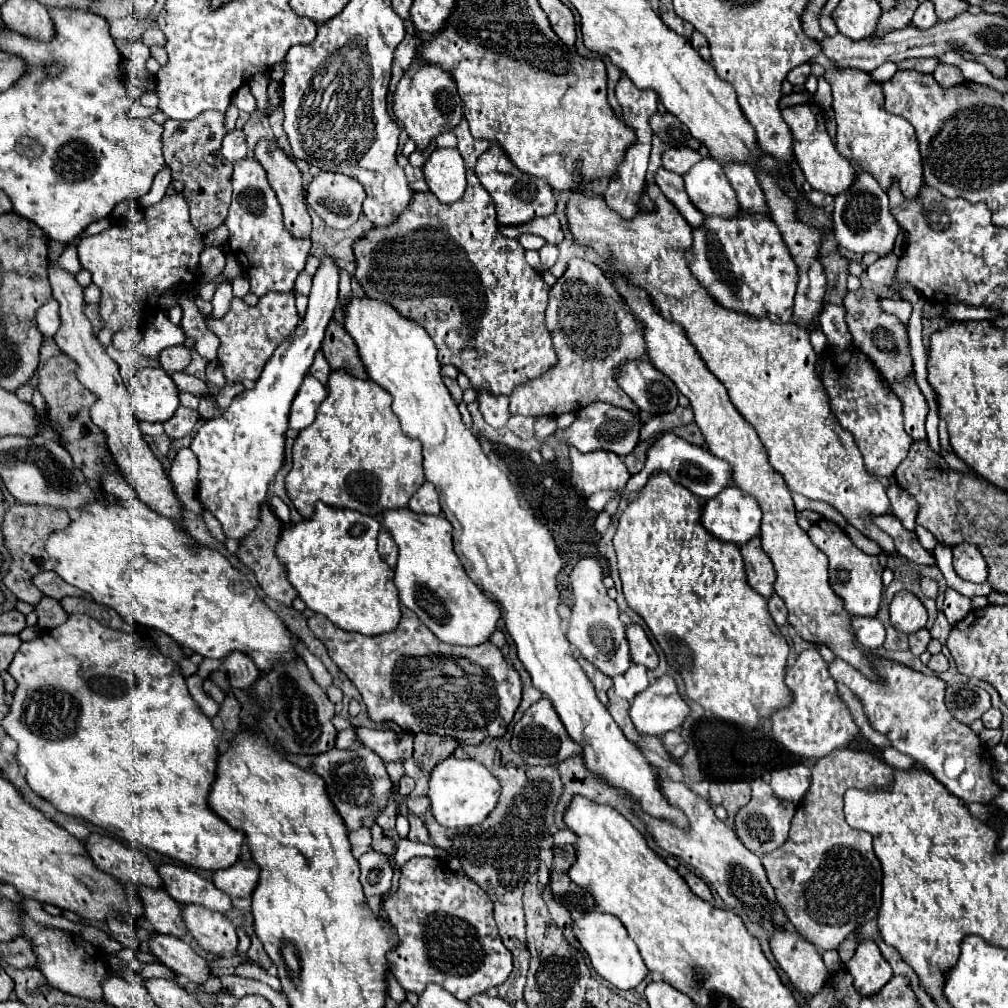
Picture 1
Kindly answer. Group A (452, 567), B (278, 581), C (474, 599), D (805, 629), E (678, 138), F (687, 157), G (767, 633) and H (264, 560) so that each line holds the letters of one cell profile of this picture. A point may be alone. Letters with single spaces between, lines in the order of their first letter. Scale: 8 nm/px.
A C
B H
D
E
F
G

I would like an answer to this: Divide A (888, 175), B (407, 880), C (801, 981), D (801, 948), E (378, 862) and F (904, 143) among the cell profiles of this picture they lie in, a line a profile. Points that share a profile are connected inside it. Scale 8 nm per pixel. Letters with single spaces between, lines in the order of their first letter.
A F
B
C D
E

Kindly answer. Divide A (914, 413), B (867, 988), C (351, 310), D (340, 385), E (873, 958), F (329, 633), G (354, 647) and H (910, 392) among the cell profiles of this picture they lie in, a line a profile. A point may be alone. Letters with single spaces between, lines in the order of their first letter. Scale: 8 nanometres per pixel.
A H
B E
C
D
F G

